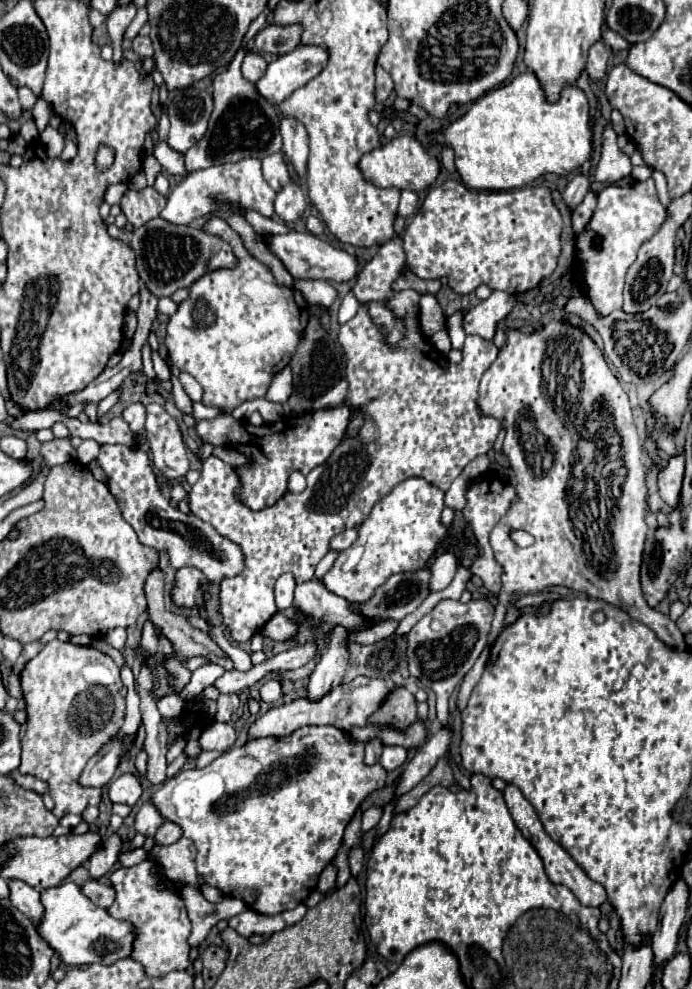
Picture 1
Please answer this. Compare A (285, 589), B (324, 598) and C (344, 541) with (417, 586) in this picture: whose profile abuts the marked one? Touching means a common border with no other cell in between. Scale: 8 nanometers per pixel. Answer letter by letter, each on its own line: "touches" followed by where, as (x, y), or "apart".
A: apart
B: touches (362, 613)
C: apart

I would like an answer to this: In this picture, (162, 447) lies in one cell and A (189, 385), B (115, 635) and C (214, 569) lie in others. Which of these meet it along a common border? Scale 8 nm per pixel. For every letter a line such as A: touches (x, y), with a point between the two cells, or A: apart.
A: apart
B: apart
C: touches (151, 457)

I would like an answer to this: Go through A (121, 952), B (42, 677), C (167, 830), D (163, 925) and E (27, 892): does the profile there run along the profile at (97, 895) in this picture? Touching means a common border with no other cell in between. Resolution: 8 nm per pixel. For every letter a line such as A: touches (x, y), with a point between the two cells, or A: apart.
A: touches (92, 901)
B: apart
C: apart
D: touches (115, 897)
E: apart

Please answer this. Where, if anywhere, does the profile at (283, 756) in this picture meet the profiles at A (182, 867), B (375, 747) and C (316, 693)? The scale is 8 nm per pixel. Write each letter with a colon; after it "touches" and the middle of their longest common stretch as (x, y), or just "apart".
A: touches (195, 853)
B: touches (363, 758)
C: apart

